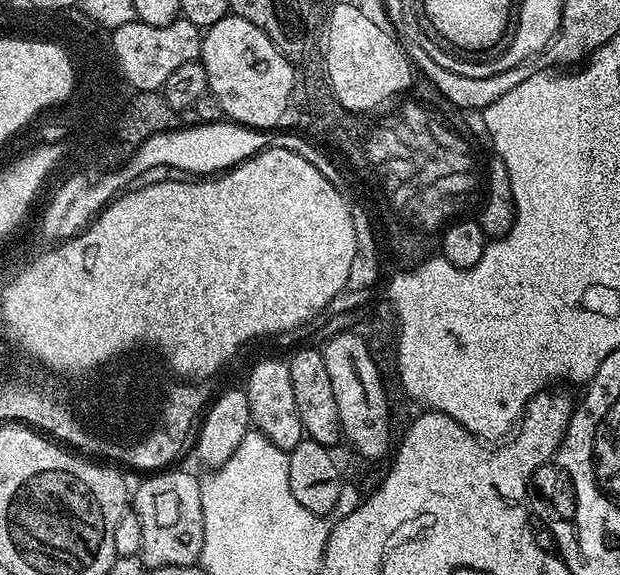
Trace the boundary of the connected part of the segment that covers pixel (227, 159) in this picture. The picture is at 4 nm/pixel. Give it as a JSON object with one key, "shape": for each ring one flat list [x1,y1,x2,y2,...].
{"shape":[[196,122,193,128,177,126,170,132,159,132,148,136,131,156,135,164,130,164,128,172,136,172,140,177,151,168,177,168,177,173,220,174,234,168,244,160,269,147,269,133,264,130,246,128,235,122]]}

